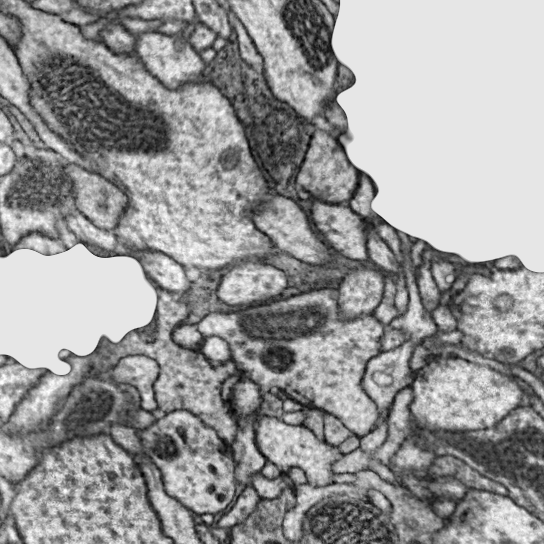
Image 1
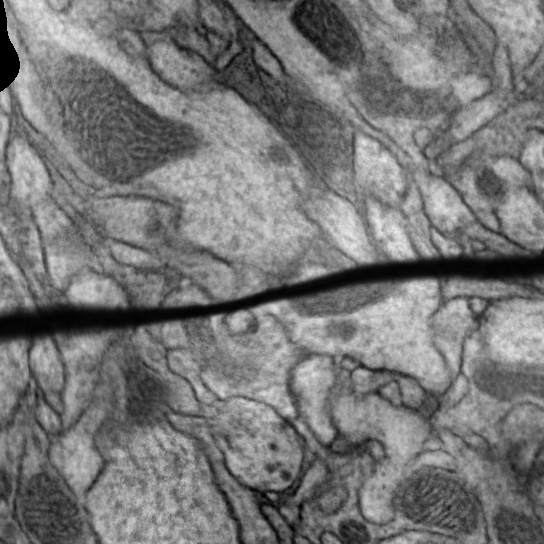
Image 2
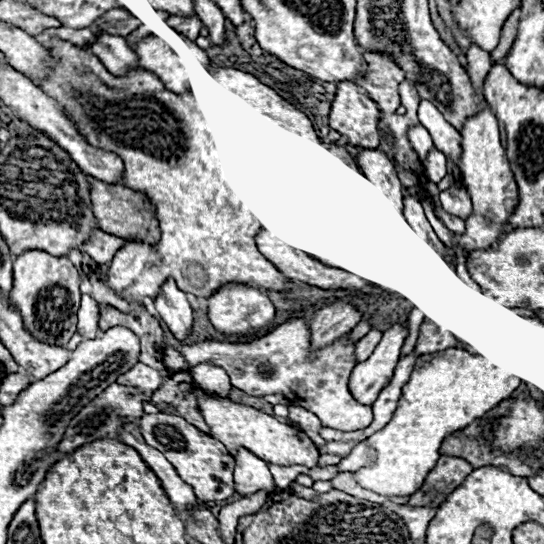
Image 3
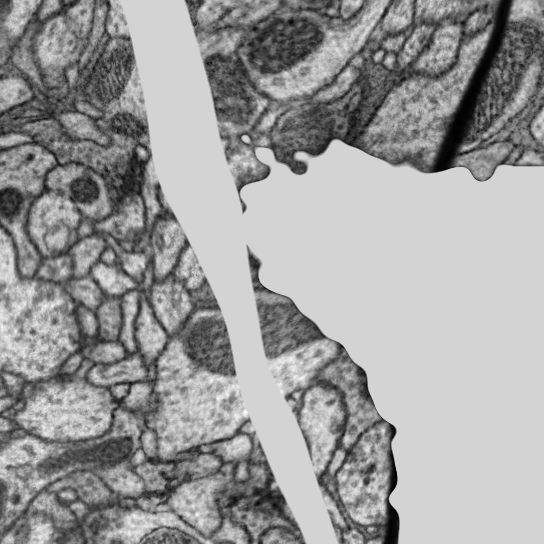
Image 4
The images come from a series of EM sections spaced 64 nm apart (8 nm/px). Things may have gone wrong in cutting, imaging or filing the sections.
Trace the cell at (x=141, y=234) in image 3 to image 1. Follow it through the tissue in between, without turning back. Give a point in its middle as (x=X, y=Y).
(x=100, y=201)

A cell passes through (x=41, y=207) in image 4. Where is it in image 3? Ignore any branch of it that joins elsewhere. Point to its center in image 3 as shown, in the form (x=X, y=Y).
(x=484, y=171)

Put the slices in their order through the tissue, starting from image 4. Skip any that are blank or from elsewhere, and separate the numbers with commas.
4, 2, 1, 3

